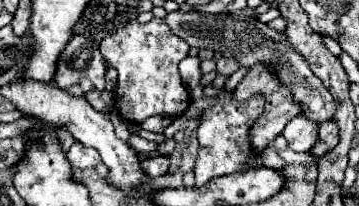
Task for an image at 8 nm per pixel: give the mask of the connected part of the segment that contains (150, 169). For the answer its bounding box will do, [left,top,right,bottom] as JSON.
[141,155,169,177]

